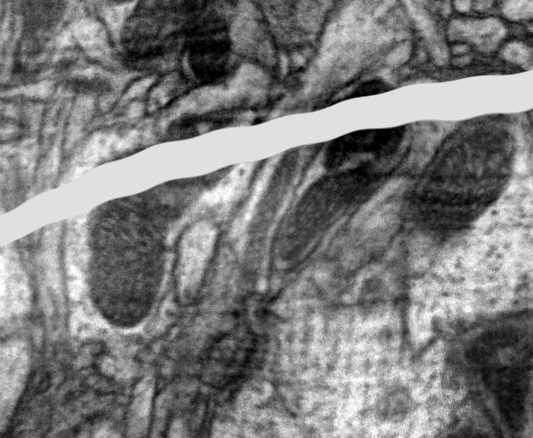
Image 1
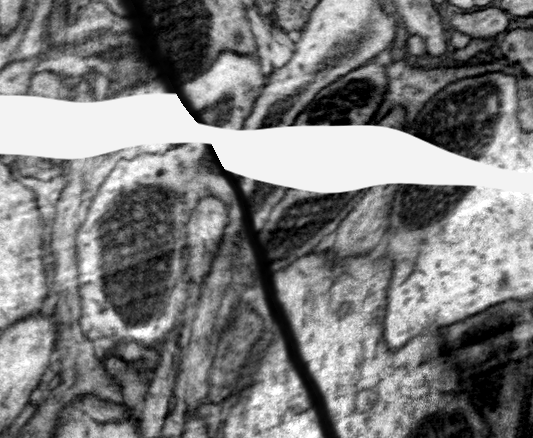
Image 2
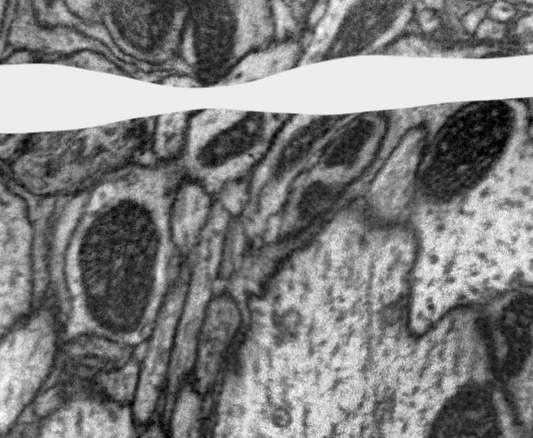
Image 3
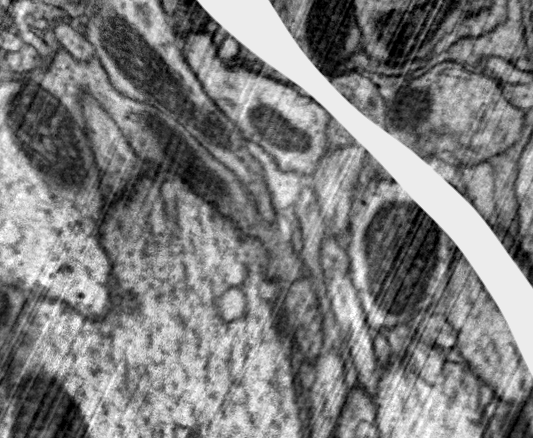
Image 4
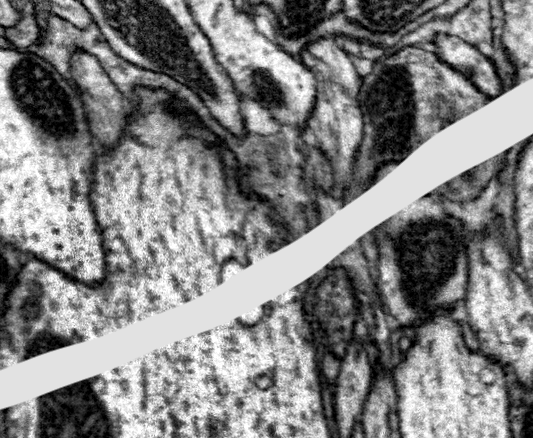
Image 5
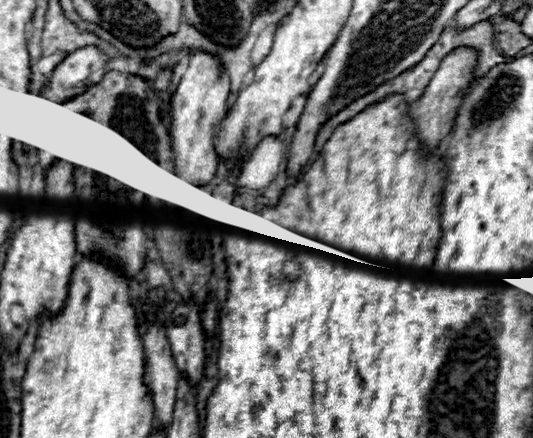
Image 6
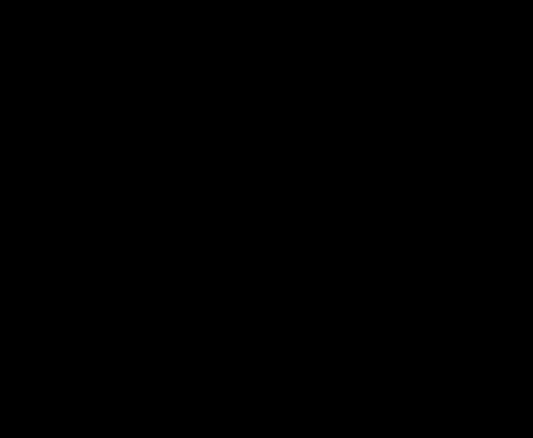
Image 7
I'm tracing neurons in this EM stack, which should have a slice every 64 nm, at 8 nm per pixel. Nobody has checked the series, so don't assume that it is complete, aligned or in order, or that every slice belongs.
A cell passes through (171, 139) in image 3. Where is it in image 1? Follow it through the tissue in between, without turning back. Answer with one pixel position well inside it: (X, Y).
(163, 94)

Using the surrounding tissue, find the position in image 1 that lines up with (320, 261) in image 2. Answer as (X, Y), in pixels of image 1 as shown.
(343, 243)

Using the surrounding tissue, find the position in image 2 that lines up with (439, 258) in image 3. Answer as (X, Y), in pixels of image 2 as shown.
(423, 269)

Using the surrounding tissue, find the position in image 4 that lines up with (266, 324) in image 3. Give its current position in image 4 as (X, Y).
(255, 310)

